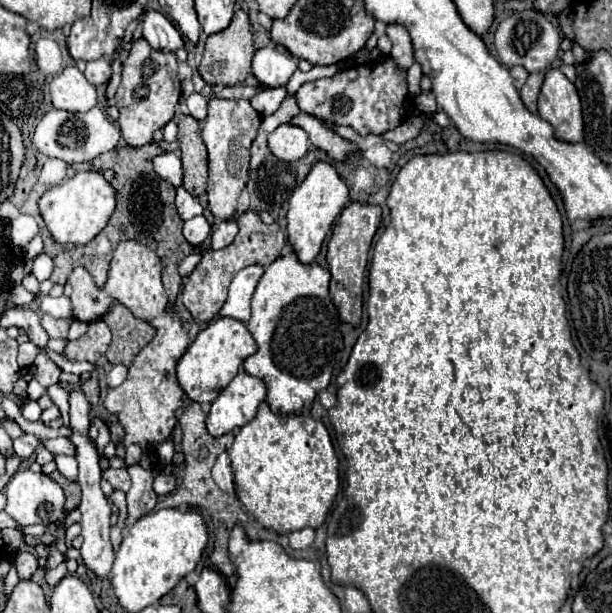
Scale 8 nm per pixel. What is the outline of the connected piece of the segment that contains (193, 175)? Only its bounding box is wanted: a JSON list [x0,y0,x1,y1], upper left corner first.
[178,115,208,197]

